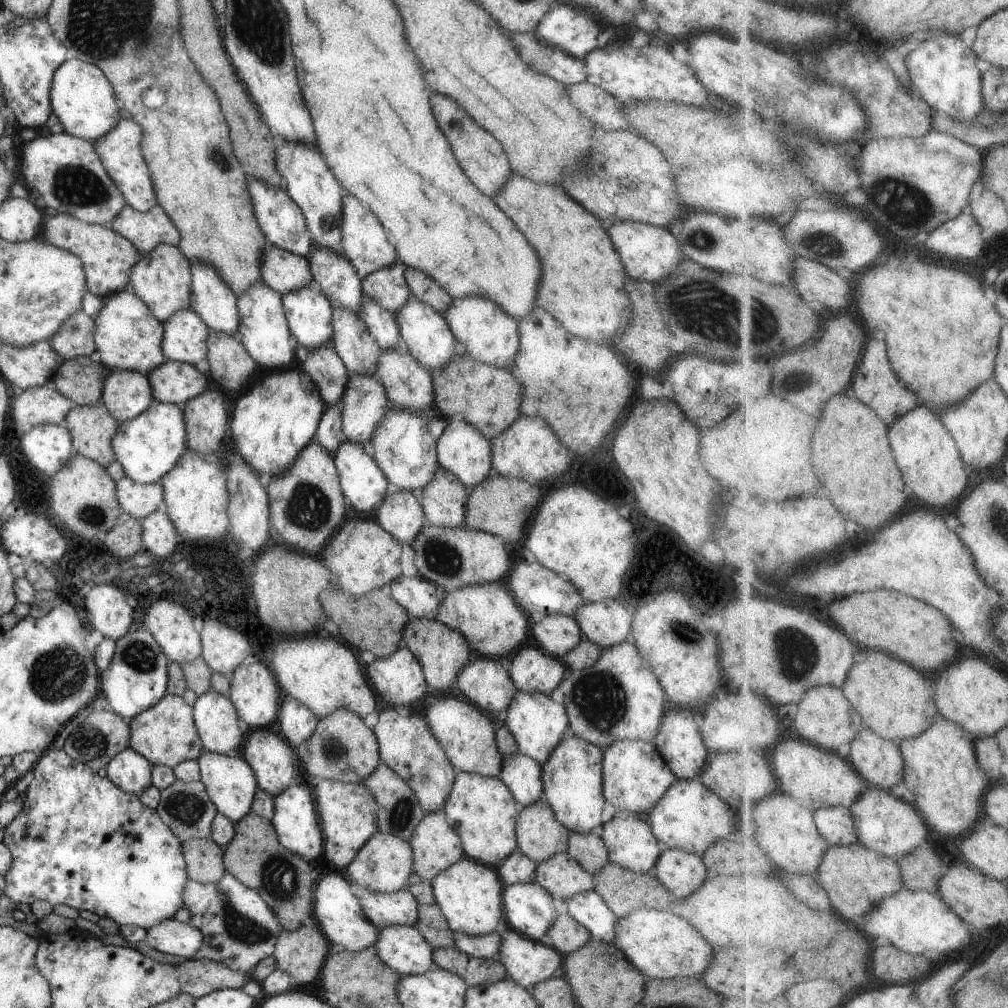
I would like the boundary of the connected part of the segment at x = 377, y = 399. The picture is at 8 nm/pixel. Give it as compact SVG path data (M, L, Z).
M352 374L346 384L346 392L340 400L342 410L342 432L348 442L356 442L369 447L370 438L374 438L374 430L378 430L378 422L386 416L391 404L387 398L384 386L375 374Z

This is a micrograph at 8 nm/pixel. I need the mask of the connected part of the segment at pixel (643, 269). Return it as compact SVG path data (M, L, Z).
M630 221L614 222L606 225L606 229L627 276L634 280L652 284L664 282L686 260L682 254L681 242L678 242L673 229Z

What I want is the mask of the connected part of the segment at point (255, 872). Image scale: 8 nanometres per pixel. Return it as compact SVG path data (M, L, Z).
M252 812L235 823L234 838L223 850L227 872L236 876L244 886L257 890L286 931L298 930L298 926L313 917L313 892L316 878L320 876L318 870L312 870L310 864L304 860L304 857L282 846L269 820Z

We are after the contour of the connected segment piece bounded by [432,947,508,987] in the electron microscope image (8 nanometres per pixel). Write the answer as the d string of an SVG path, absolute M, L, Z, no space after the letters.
M454 947L438 948L432 954L436 967L457 974L469 987L508 978L507 970L497 959L474 958Z

